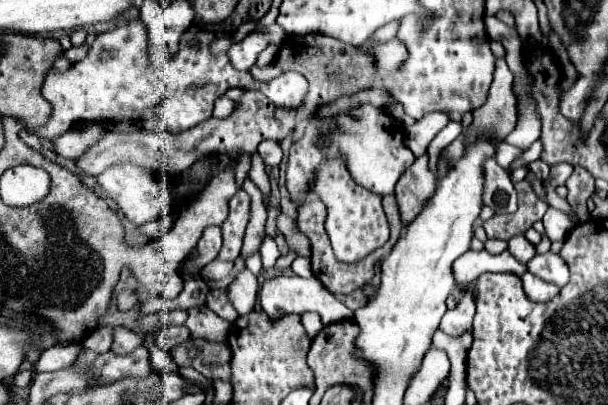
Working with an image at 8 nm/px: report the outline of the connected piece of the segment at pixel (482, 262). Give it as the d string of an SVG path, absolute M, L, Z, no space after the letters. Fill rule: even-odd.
M468 250L462 254L454 264L452 264L452 274L456 280L456 288L460 290L462 286L470 284L474 278L478 278L484 272L498 270L498 272L512 272L516 276L522 276L528 272L526 264L520 264L512 254L508 256L492 256L486 250L474 252Z

